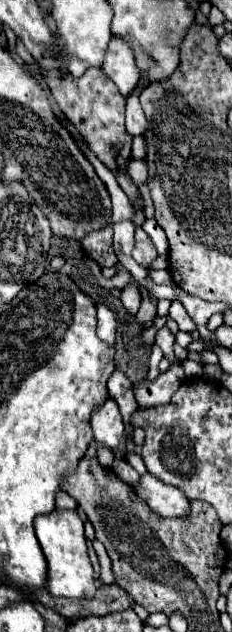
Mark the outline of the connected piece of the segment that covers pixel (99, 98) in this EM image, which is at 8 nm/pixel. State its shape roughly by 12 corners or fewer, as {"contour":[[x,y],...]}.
{"contour":[[19,38],[16,53],[41,69],[60,111],[116,175],[146,221],[128,175],[132,135],[116,85],[98,67],[78,79],[42,69]]}

